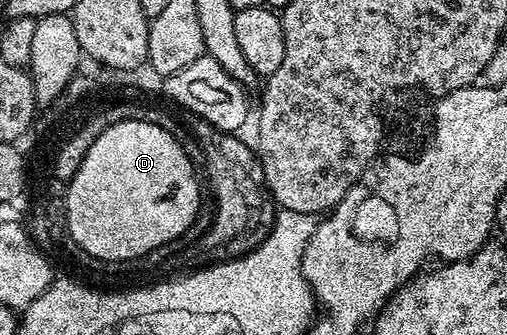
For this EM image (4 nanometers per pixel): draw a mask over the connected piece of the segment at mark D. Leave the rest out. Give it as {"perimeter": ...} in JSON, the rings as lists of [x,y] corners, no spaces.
{"perimeter":[[[126,117],[126,119],[118,118],[106,131],[99,133],[99,137],[91,145],[91,149],[87,149],[87,157],[83,157],[83,165],[79,165],[75,177],[68,180],[65,192],[68,233],[77,243],[78,248],[93,258],[108,260],[137,259],[141,255],[147,255],[152,253],[152,251],[159,250],[165,243],[169,243],[173,239],[180,238],[189,227],[193,226],[201,203],[200,185],[197,183],[190,156],[190,152],[181,148],[179,141],[166,129],[161,128],[159,124],[148,123],[142,119],[134,119],[132,117]]]}

